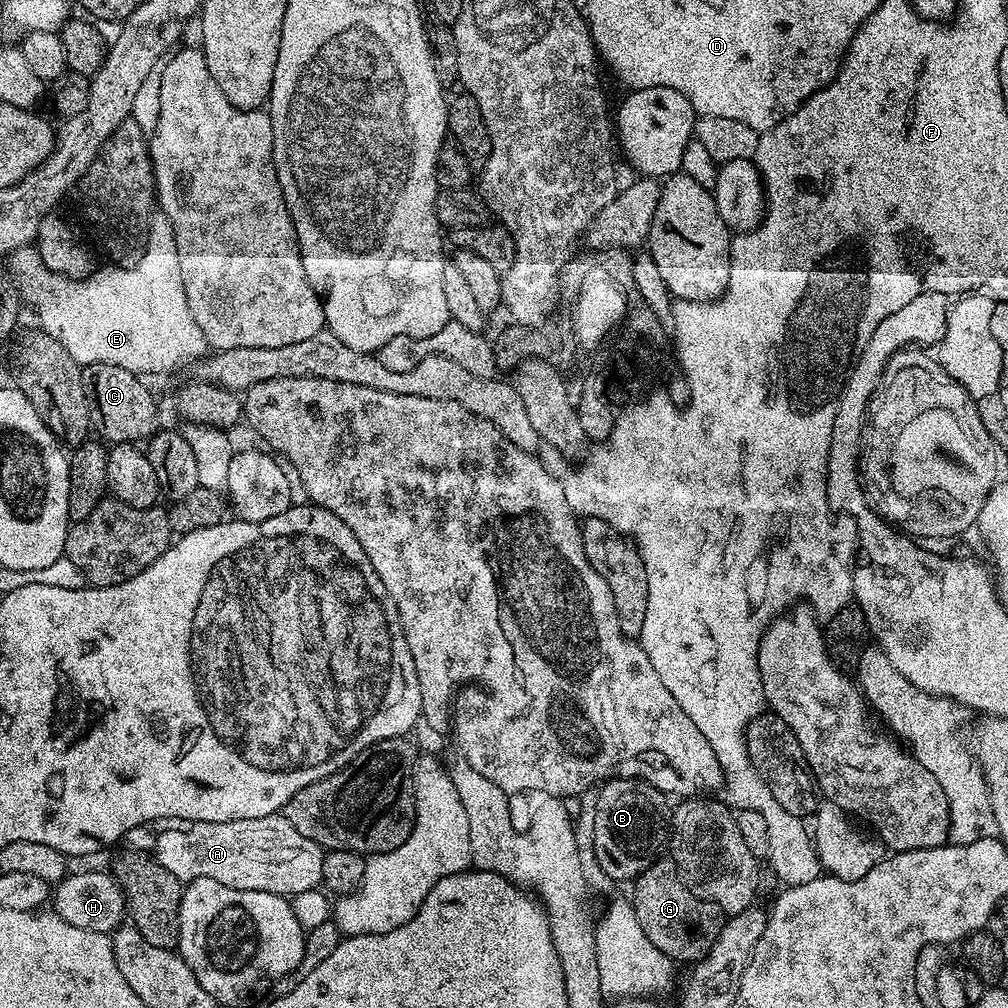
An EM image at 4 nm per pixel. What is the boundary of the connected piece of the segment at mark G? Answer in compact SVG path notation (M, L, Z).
M671 858L654 861L636 877L635 883L631 905L636 910L642 930L646 930L646 938L650 938L650 942L654 942L654 946L658 946L658 950L662 950L662 954L669 956L673 962L680 963L681 960L687 966L692 966L697 960L703 960L724 926L725 917L720 909L705 906L700 897L692 893Z

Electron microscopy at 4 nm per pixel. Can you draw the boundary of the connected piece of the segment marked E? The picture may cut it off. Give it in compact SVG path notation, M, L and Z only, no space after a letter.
M157 211L153 215L148 249L135 268L107 267L97 267L80 280L71 280L48 269L46 272L32 272L32 276L20 276L20 281L15 283L21 301L27 307L28 304L32 307L32 312L40 323L37 325L43 332L50 334L50 338L62 342L62 346L70 350L70 358L74 358L74 362L81 366L113 364L122 366L122 370L130 370L141 378L149 378L155 372L168 372L187 360L199 361L209 351L206 338L202 330L198 330L198 322L194 322L194 314L190 314L190 306L186 302L182 266L178 266L178 246L174 242L174 230L164 212Z

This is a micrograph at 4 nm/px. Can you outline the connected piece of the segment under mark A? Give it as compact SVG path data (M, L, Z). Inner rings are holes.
M282 814L266 818L238 818L230 822L194 823L189 831L166 830L159 833L154 845L156 861L166 866L166 870L170 870L170 874L181 882L214 878L214 882L222 882L222 886L230 886L234 890L258 890L285 898L321 887L324 854L325 849L298 834L298 830L294 830L294 826L290 826Z

